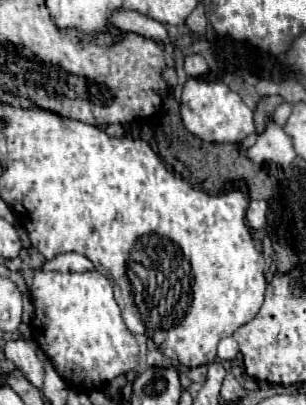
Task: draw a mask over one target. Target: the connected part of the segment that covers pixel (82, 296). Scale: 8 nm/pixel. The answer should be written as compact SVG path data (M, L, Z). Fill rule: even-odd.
M39 271L29 291L35 307L33 325L39 327L33 329L33 335L55 371L75 389L95 389L137 365L135 335L125 327L121 309L113 299L111 281L103 273Z

